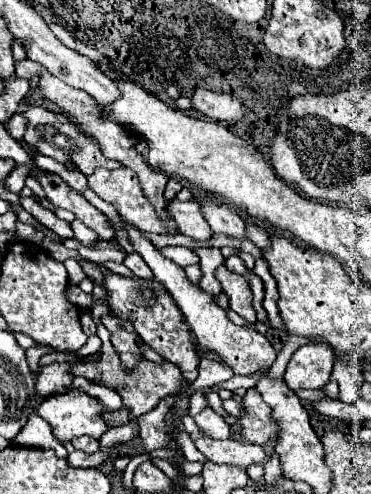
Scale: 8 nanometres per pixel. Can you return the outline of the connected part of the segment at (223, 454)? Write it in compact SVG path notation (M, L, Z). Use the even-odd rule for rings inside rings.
M183 416L183 430L191 436L191 440L195 442L197 450L203 452L207 456L207 460L215 462L215 464L231 464L231 466L241 466L247 468L249 464L261 464L265 458L265 452L261 446L257 444L249 444L249 442L241 442L241 440L215 440L215 438L207 438L201 434L201 430L197 428L193 416Z

